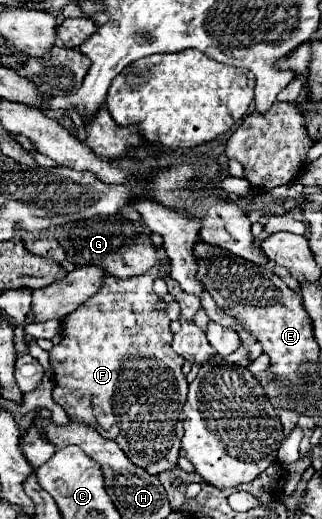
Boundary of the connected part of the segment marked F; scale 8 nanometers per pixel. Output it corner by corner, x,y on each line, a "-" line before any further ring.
158,265
156,271
152,269
152,273
142,273
140,277
116,279
108,275
104,287
92,299
64,317
62,329
66,335
62,343
50,351
50,365
56,383
52,393
54,401
72,421
86,421
102,437
116,441
126,457
150,475
172,471
178,465
180,439
184,435
182,417
178,415
182,413
188,393
188,383
182,373
184,359
172,349
170,319
164,311
154,309
158,297
152,283
156,277
166,273
170,273
168,267

